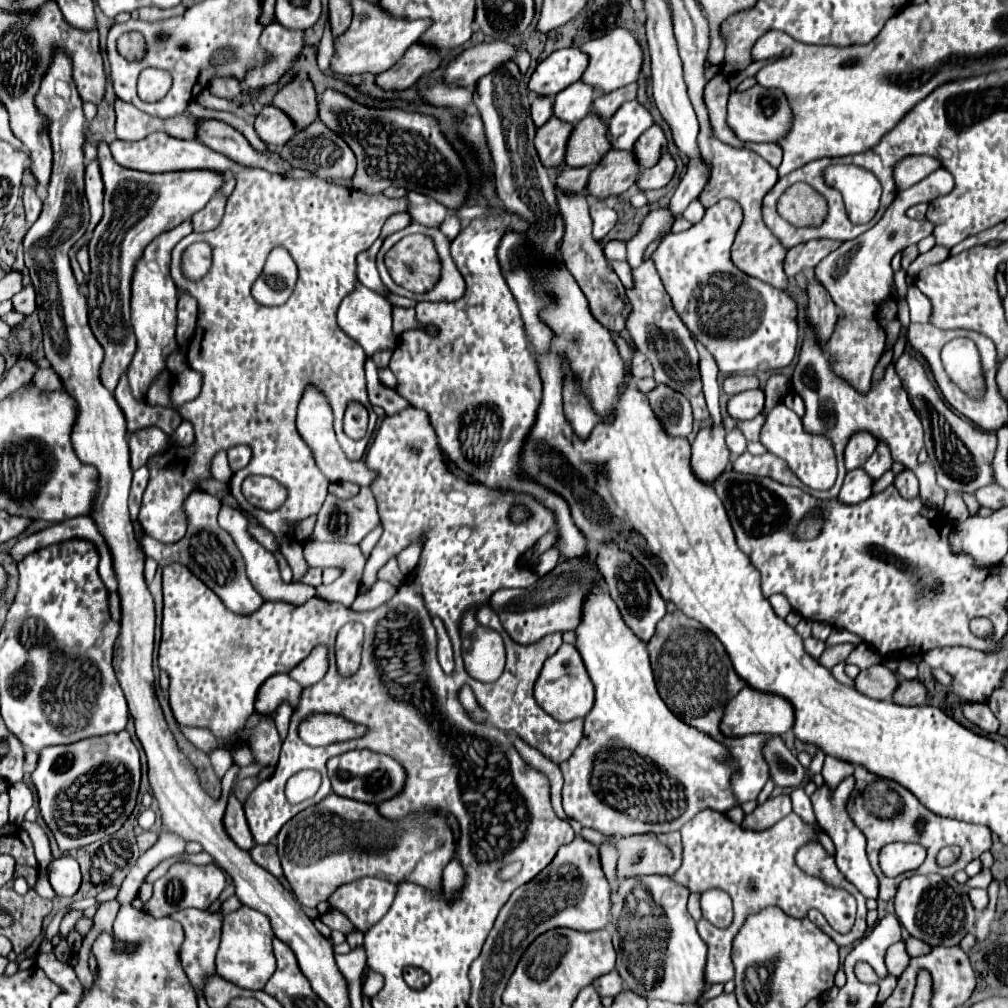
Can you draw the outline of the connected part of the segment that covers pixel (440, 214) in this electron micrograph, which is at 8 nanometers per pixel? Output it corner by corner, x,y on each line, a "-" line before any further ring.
408,194
408,214
422,226
428,228
440,228
440,224
444,222
444,218
448,216
448,210
442,204
436,204
436,200
428,200
428,196
420,196
420,194

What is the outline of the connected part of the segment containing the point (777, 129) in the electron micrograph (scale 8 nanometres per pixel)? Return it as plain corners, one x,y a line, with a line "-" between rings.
760,84
744,92
732,90
728,98
728,126
742,142
776,142
788,136
792,128
790,100
778,88
764,88

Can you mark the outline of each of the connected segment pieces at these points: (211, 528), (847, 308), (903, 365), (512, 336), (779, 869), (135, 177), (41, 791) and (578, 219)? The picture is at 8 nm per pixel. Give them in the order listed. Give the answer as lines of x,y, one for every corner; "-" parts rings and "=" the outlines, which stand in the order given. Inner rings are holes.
194,492
184,502
184,510
188,512
188,532
186,532
186,536
176,544
160,544
160,542
152,540
150,536
144,536
142,546
144,546
146,556
154,558
160,568
164,568
168,564
174,564
174,562
184,564
210,590
214,590
216,596
220,596
232,612
252,614
252,612
256,612
256,608
260,608
260,604
264,600
262,600
260,594
254,592
252,584
246,580
244,562
240,560
240,554
236,552
236,546
232,544
232,538
228,538
228,534
216,522
216,516
218,516
220,508
222,508
222,504
216,496
212,496
208,492
=
944,168
934,170
924,180
914,184
912,188
898,192
896,200
890,204
890,208
884,212
880,222
872,226
868,232
860,234
854,240
844,242
838,250
840,252
836,260
836,252
828,254
818,266
816,266
816,278
822,282
822,286
830,292
834,304
840,308
844,316
840,316
840,322
834,328
834,334
828,340
828,352
832,366
840,376
844,376
854,388
860,388
860,392
868,390
872,370
876,362
880,360
886,344
886,332
876,320
876,310
882,302
886,302
892,296
892,284
894,284
894,272
890,268
890,260
896,254
896,250
904,250
910,244
920,242
922,238
932,234
932,224
928,220
910,220
906,216
906,208
929,203
930,200
948,194
954,188
952,174
-
840,262
842,268
840,268
=
902,352
902,356
896,360
896,370
916,414
924,424
924,448
928,452
928,462
936,470
938,484
944,490
960,494
974,494
978,488
994,484
992,460
996,452
996,434
980,430
966,418
958,416
954,410
950,410
936,392
932,380
926,376
928,372
922,362
910,356
908,352
=
502,214
496,218
472,220
470,226
456,236
456,240
452,242
452,260
456,262
462,278
466,280
466,292
460,300
454,300
454,302
418,302
416,304
416,318
422,324
438,326
440,334
436,338
430,338
422,330
402,332
398,336
398,346
390,360
390,370
398,380
396,392
404,396
412,406
428,412
430,424
434,426
440,448
446,450
448,456
464,472
468,472
474,480
486,486
500,486
506,490
530,492
532,496
542,500
558,516
556,532
566,542
566,546
560,552
562,558
584,556
588,546
584,536
580,536
580,530
572,524
568,504
560,500
554,492
548,492
538,484
532,484
532,480
520,478
520,474
516,472
516,452
520,452
524,432
528,432
528,428
532,426
532,418
536,418
536,408
540,404
542,388
540,388
536,362
528,348
528,338
524,332
524,324
520,320
520,312
516,308
516,302
512,300
512,294
508,292
508,284
496,260
496,248
498,248
500,236
504,236
508,226
510,226
510,214
=
698,812
684,828
682,834
682,866
672,874
672,880
686,886
692,894
702,894
710,888
724,890
734,902
734,920
728,928
716,928
706,920
700,920
698,930
702,940
708,944
706,980
708,984
728,982
734,978
732,964
732,938
750,914
760,912
768,906
778,906
792,918
806,918
814,908
824,914
828,924
846,934
856,916
856,900
844,890
834,890
812,876
804,876
796,866
796,852
804,844
818,842
818,832
812,824
804,822
798,814
788,814
772,828
766,830
746,830
732,822
722,812
=
98,142
98,162
100,162
100,172
104,180
104,216
94,228
88,242
88,254
90,254
90,278
86,282
88,320
96,340
104,348
104,364
100,374
102,384
110,392
114,392
120,374
126,372
136,352
136,338
130,326
130,278
134,272
134,264
140,252
144,250
144,244
148,244
152,236
158,236
160,232
166,232
168,228
174,228
176,224
190,220
192,214
202,210
210,202
210,198
216,192
220,192
224,184
224,174
216,170
178,170
178,172
164,172
164,174
148,174
148,172
122,168
112,160
112,154
106,142
=
126,730
84,738
66,746
52,746
40,752
34,770
34,786
38,790
40,812
52,830
62,852
88,846
104,836
112,836
122,828
136,806
140,784
140,756
-
78,780
90,786
92,794
78,792
-
98,780
106,780
96,786
=
556,190
556,202
558,202
560,216
564,220
564,238
562,238
562,248
560,248
562,260
566,268
570,270
570,274
576,278
584,296
588,298
592,316
612,334
620,334
624,330
624,316
628,314
628,300
624,296
622,282
606,264
600,244
592,240
592,218
588,214
588,196

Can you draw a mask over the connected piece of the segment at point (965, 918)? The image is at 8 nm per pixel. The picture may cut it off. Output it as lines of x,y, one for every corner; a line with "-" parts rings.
914,874
904,878
894,896
896,918
910,932
910,936
930,946
956,946
976,922
976,910
970,904
968,892
954,880
940,874

